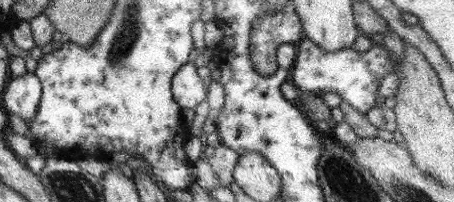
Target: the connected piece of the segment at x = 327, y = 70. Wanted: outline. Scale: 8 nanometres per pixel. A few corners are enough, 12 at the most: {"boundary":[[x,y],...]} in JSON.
{"boundary":[[296,45],[296,91],[335,93],[359,113],[379,105],[379,83],[395,61],[365,53]]}

